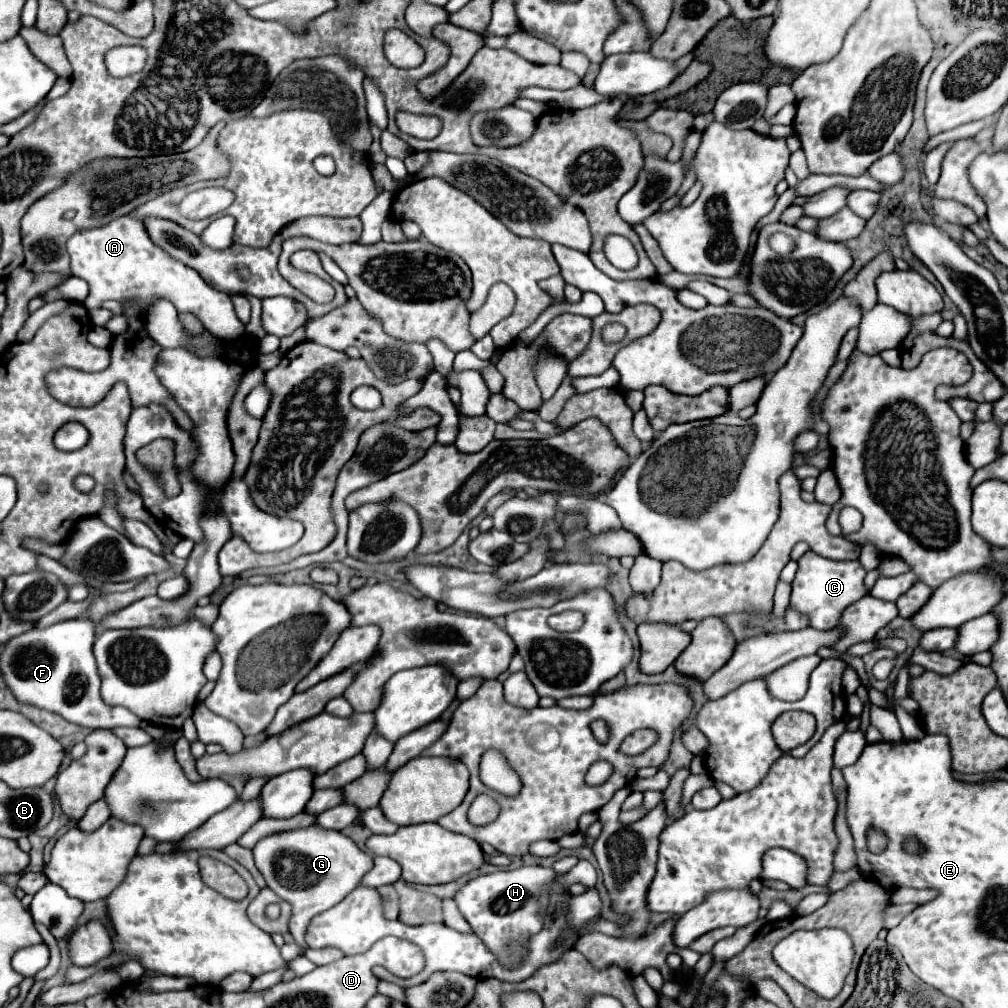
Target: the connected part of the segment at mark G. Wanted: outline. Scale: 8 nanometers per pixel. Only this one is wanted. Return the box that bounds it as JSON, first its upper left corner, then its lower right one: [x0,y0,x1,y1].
[254,825,372,953]

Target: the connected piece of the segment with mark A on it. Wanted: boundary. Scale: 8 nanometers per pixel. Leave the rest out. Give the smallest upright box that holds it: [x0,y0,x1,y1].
[66,215,246,431]

